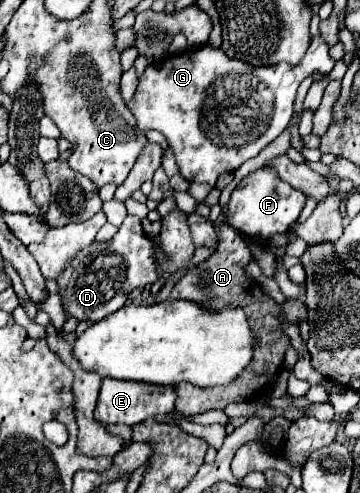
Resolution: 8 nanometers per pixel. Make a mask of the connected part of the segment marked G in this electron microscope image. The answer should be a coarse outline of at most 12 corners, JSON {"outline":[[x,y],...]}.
{"outline":[[202,45],[148,65],[128,107],[214,187],[288,127],[334,61],[254,67]]}

